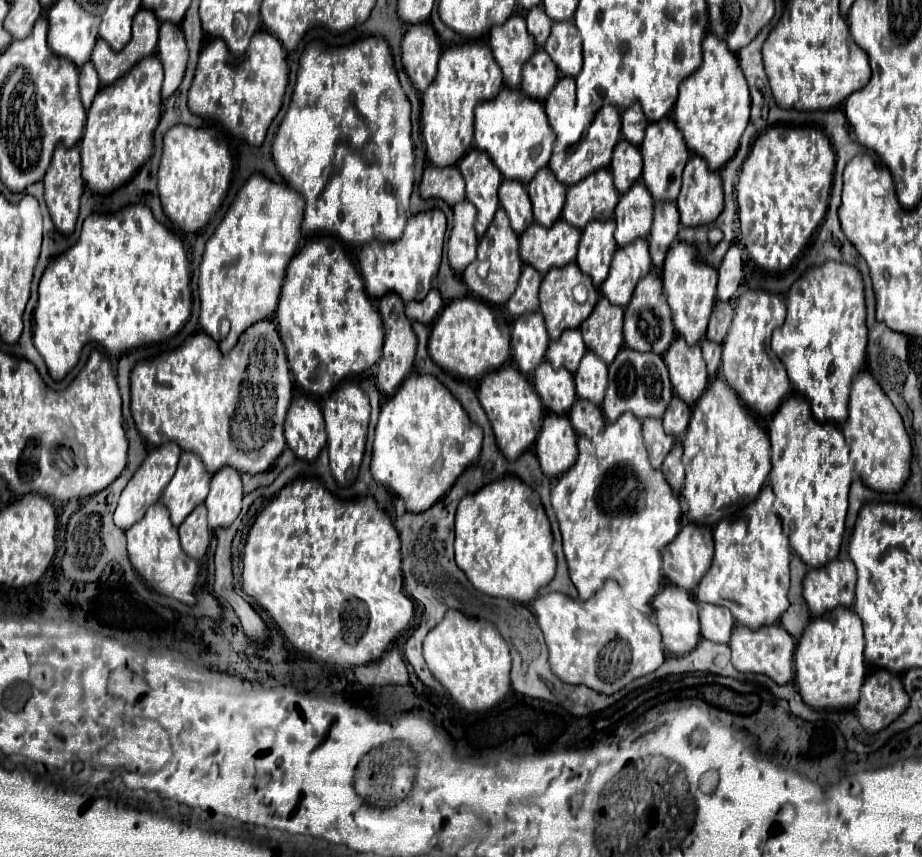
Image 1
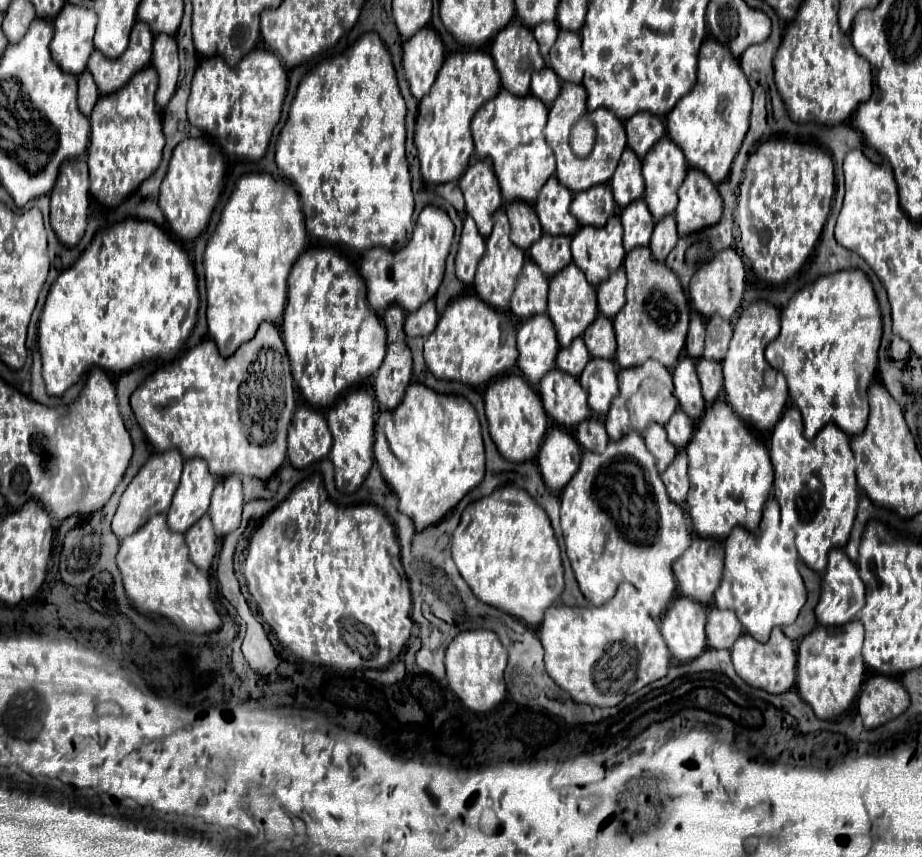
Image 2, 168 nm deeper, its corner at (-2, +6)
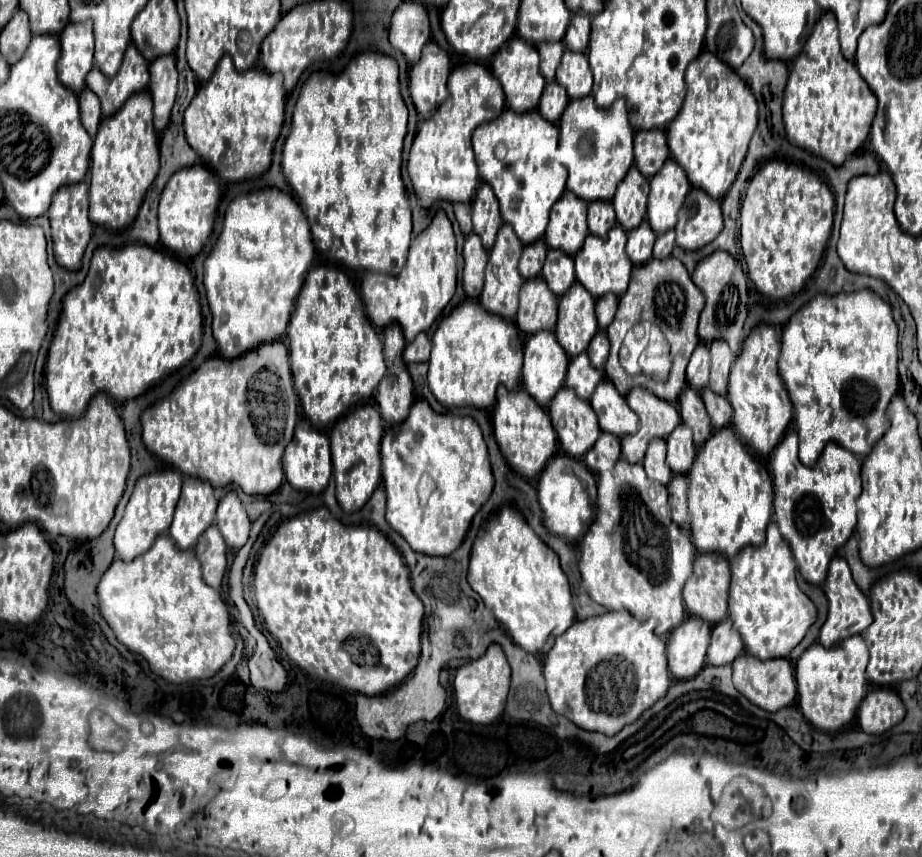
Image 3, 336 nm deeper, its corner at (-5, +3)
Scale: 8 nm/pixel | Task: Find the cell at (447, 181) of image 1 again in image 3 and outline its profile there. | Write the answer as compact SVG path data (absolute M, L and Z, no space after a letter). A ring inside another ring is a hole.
M456 203L454 213L456 213L456 221L458 221L458 225L460 225L460 231L462 231L464 235L470 235L470 233L472 233L472 211L470 211L470 205Z

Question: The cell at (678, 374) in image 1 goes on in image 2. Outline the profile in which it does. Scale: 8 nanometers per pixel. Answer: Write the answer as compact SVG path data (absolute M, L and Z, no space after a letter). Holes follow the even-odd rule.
M689 354L681 356L673 368L673 384L679 406L693 418L695 422L701 418L705 410L705 398L701 396L701 382L697 380L697 360Z

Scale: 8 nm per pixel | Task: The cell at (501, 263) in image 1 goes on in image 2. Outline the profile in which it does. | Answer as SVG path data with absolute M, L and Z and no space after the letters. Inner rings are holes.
M499 208L493 214L493 220L495 220L495 226L493 226L491 236L485 242L485 254L483 254L481 262L479 262L473 286L477 290L477 296L481 300L485 300L485 304L503 310L503 308L509 306L509 298L513 294L517 276L521 274L521 268L523 268L523 264L527 260L527 254L525 254L525 250L517 248L517 244L511 242L511 238L509 238L509 220L507 220L507 214L505 214L503 208Z

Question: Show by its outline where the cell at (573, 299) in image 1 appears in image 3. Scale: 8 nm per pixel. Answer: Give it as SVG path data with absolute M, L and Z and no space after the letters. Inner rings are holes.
M574 283L560 297L558 325L554 333L570 357L576 357L582 351L586 351L590 339L598 333L594 307L596 307L594 297L580 283Z

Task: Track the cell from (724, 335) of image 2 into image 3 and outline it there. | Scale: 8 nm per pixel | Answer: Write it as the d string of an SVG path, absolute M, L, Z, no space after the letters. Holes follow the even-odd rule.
M724 341L710 343L710 389L716 395L728 393L728 375L734 363L734 355Z

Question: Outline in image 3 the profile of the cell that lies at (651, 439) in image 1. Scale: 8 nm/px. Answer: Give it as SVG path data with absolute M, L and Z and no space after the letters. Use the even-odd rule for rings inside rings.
M654 439L646 451L646 457L642 461L646 475L652 483L668 485L672 479L672 471L666 463L666 443L662 439Z

